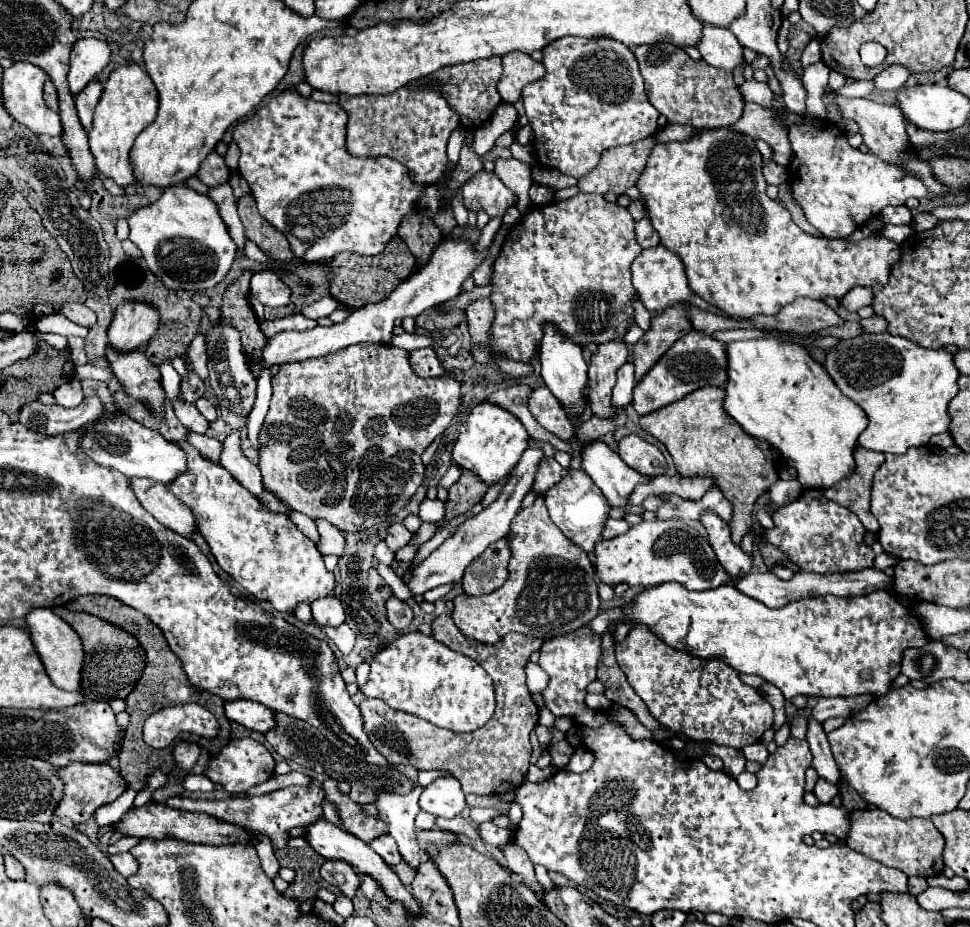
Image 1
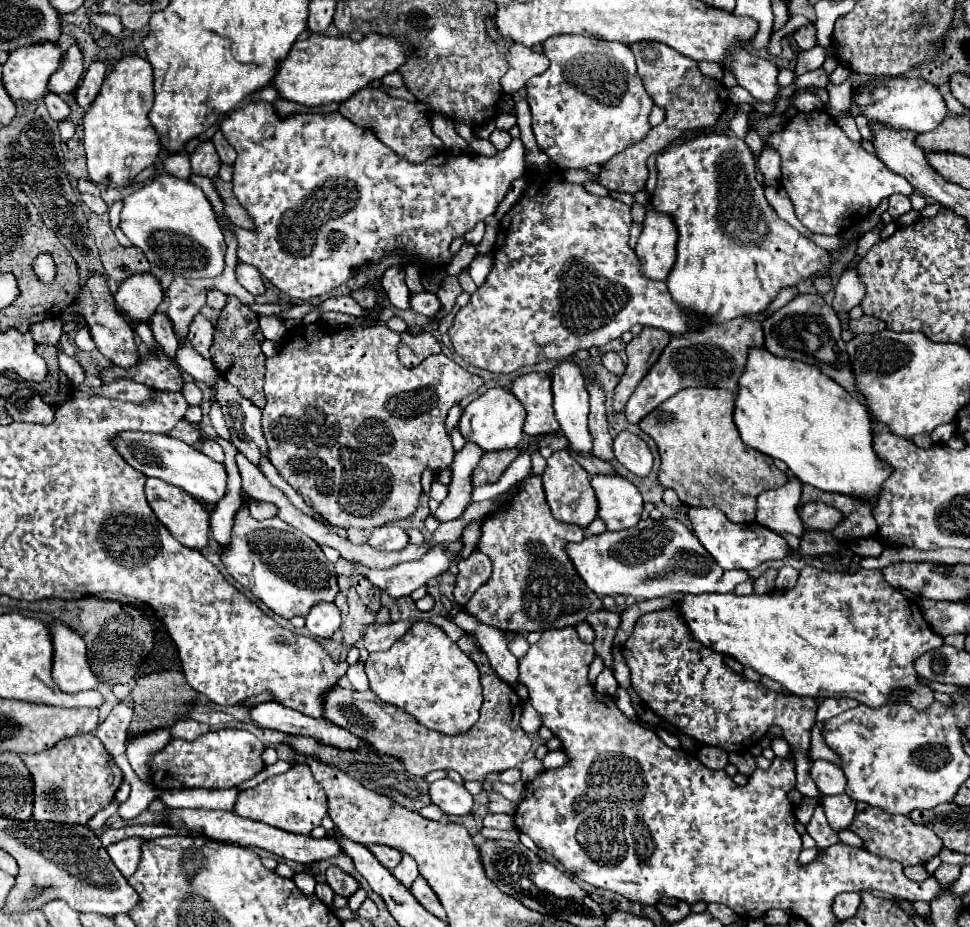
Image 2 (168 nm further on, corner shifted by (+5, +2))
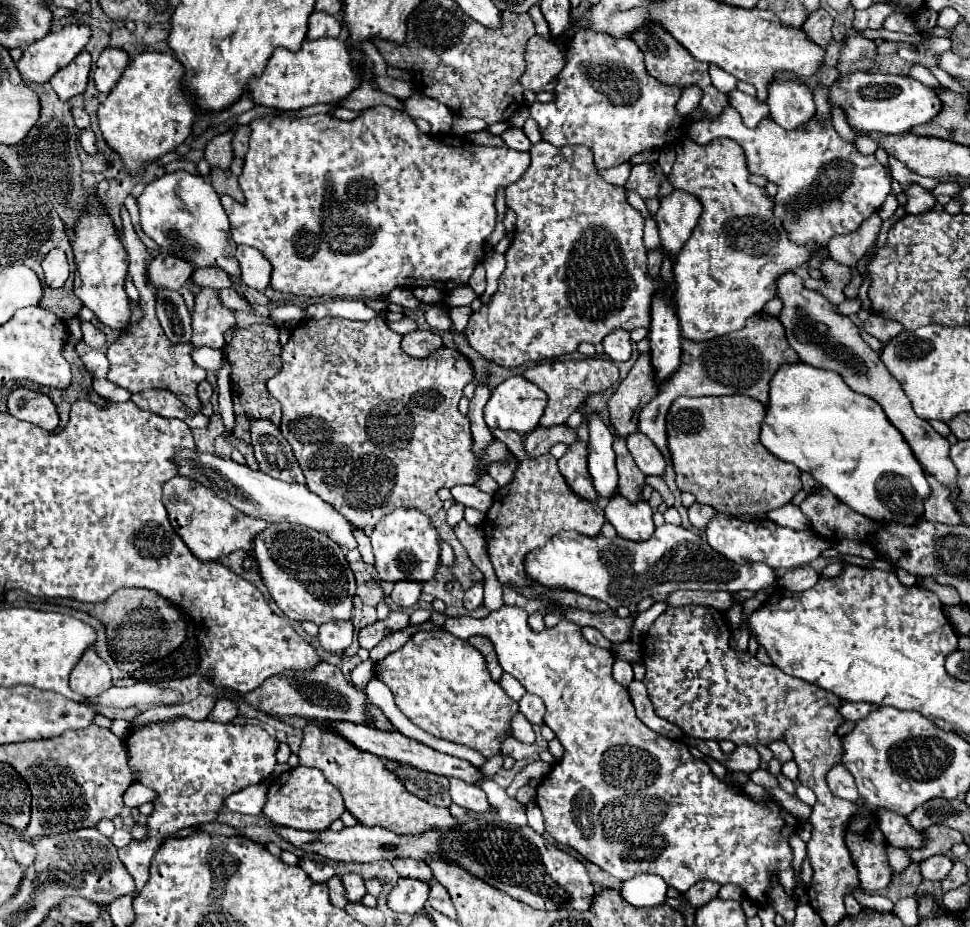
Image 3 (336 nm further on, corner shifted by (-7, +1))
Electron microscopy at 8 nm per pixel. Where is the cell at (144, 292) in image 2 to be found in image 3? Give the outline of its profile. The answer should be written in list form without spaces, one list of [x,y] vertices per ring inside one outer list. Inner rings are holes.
[[[158,255],[148,265],[148,283],[154,289],[178,291],[192,275],[192,265],[174,255]]]

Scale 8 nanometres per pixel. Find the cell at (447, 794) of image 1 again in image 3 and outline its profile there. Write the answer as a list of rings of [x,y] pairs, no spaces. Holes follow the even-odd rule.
[[[450,779],[450,797],[452,797],[452,803],[474,813],[484,813],[490,807],[486,793],[478,785],[470,785],[466,781]]]

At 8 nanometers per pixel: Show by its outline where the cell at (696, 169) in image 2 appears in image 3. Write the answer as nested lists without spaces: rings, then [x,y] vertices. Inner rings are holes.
[[[684,139],[676,145],[676,161],[668,181],[680,191],[688,191],[702,203],[702,217],[694,227],[692,237],[678,253],[672,269],[676,279],[676,315],[686,339],[708,341],[742,329],[748,317],[760,313],[762,307],[776,297],[776,279],[806,265],[820,251],[812,241],[796,245],[788,239],[788,233],[774,217],[774,199],[764,187],[750,183],[748,175],[744,149],[740,149],[740,145],[732,139],[714,139],[708,145],[696,145],[694,141]]]

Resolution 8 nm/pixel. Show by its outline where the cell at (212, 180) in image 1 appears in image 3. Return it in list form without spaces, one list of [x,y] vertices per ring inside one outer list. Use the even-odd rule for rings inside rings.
[[[226,131],[226,133],[216,135],[214,139],[210,139],[208,145],[206,145],[206,149],[204,149],[204,159],[212,167],[218,167],[218,169],[226,171],[230,167],[230,163],[232,163],[230,141],[232,141],[232,131]]]

